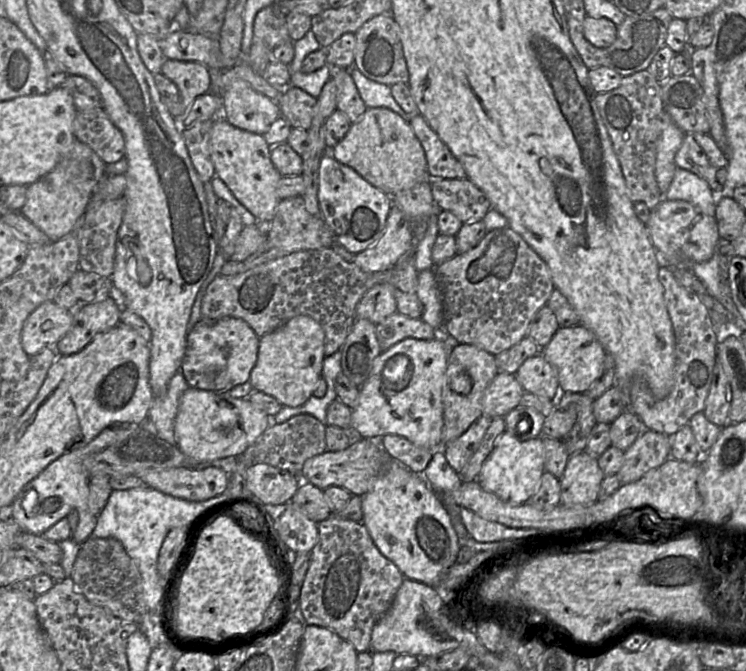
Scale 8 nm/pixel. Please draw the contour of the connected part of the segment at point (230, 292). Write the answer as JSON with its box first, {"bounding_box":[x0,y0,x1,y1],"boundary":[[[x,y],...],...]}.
{"bounding_box":[201,248,423,356],"boundary":[[[332,248],[308,249],[293,252],[263,263],[244,273],[225,276],[218,274],[207,287],[201,302],[202,319],[215,322],[224,317],[233,317],[245,321],[260,338],[291,318],[306,315],[317,321],[325,333],[325,356],[340,351],[356,319],[356,306],[363,295],[374,285],[388,283],[394,287],[397,312],[414,319],[421,319],[423,304],[417,296],[418,272],[413,265],[413,253],[402,256],[391,268],[379,272],[365,272],[353,261],[346,261]]]}

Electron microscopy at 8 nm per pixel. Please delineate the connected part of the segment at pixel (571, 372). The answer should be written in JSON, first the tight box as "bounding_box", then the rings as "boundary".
{"bounding_box":[541,325,607,393],"boundary":[[[576,325],[559,328],[541,354],[556,370],[561,390],[585,393],[601,376],[607,353],[592,331]]]}

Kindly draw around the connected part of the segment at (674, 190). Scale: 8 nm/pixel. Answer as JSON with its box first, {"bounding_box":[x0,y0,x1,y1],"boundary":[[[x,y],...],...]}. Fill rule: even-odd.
{"bounding_box":[663,167,717,216],"boundary":[[[677,167],[663,199],[689,202],[698,206],[708,216],[714,216],[717,197],[706,181],[688,170]]]}

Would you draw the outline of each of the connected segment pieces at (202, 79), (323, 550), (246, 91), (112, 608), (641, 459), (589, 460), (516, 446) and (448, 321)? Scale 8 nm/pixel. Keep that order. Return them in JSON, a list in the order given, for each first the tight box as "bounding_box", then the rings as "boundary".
[{"bounding_box":[161,59,211,112],"boundary":[[[166,59],[161,74],[178,88],[182,112],[186,112],[195,98],[211,91],[208,68],[199,62]]]},{"bounding_box":[301,516,404,653],"boundary":[[[330,516],[317,524],[318,541],[311,550],[310,566],[301,586],[302,615],[307,625],[327,628],[351,643],[358,653],[367,652],[372,629],[390,608],[404,576],[393,562],[380,553],[362,522]]]},{"bounding_box":[221,81,281,134],"boundary":[[[234,81],[221,93],[221,116],[231,125],[255,134],[265,134],[270,125],[281,116],[278,104],[267,96],[255,91],[242,81]]]},{"bounding_box":[70,537,148,623],"boundary":[[[89,537],[81,545],[70,578],[92,604],[103,608],[115,617],[140,623],[148,613],[137,566],[128,556],[123,545],[114,538]]]},{"bounding_box":[616,430,671,484],"boundary":[[[645,430],[624,452],[623,465],[616,474],[622,484],[635,482],[649,470],[662,465],[671,453],[671,438]]]},{"bounding_box":[560,452,605,505],"boundary":[[[586,452],[571,455],[560,480],[560,505],[593,504],[605,475],[598,459]]]},{"bounding_box":[477,431,545,504],"boundary":[[[505,431],[483,463],[477,481],[487,492],[509,504],[529,503],[536,493],[545,472],[545,447],[542,436],[530,440],[521,440],[509,431]]]},{"bounding_box":[433,226,555,355],"boundary":[[[509,226],[487,231],[472,249],[455,254],[433,268],[444,308],[442,334],[459,344],[470,344],[492,355],[511,348],[527,336],[536,313],[545,305],[555,289],[550,270],[543,259]]]}]

